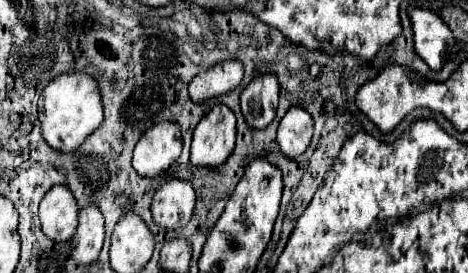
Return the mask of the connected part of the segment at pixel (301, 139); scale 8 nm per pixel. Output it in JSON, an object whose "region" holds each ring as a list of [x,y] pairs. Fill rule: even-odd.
{"region":[[[292,105],[278,125],[278,145],[290,159],[298,159],[306,153],[312,131],[314,123],[310,113],[300,105]]]}

